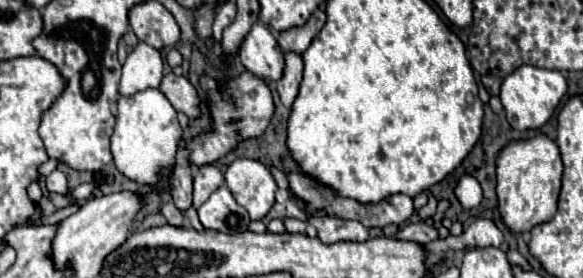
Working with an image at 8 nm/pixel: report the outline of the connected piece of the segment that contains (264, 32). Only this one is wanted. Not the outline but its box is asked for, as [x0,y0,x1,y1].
[238,23,284,81]

